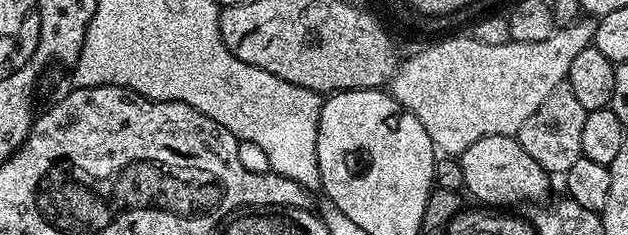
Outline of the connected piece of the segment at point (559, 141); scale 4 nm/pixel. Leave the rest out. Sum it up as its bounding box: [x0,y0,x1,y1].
[515,83,586,175]

